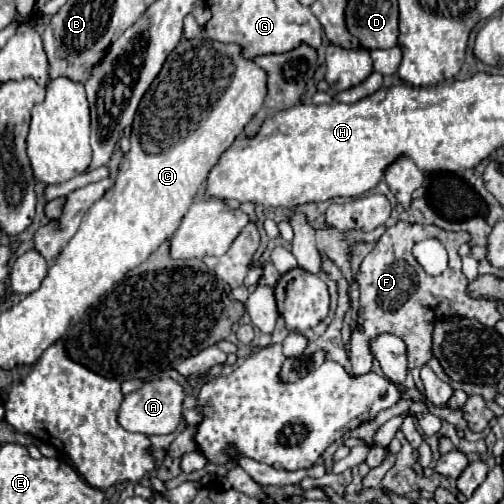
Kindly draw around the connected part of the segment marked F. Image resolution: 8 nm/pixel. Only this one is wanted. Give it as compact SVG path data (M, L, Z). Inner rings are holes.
M400 221L394 227L386 229L386 233L378 239L374 251L368 253L358 267L360 311L358 311L358 329L352 333L352 339L350 339L352 375L358 377L364 373L370 373L372 353L368 349L368 341L384 331L398 335L406 343L408 369L416 369L426 365L432 359L430 333L432 333L434 321L440 321L442 317L450 317L450 315L466 315L480 321L482 325L494 327L494 323L502 319L496 309L496 301L472 299L466 295L468 279L462 275L462 269L460 269L462 263L458 257L458 247L468 241L470 241L468 233L442 231L434 225L410 225ZM422 239L438 239L448 251L448 257L450 257L448 269L438 277L426 275L412 255L412 245ZM420 305L432 311L420 311Z

